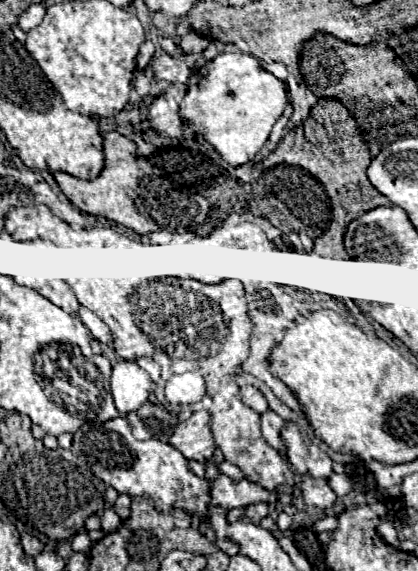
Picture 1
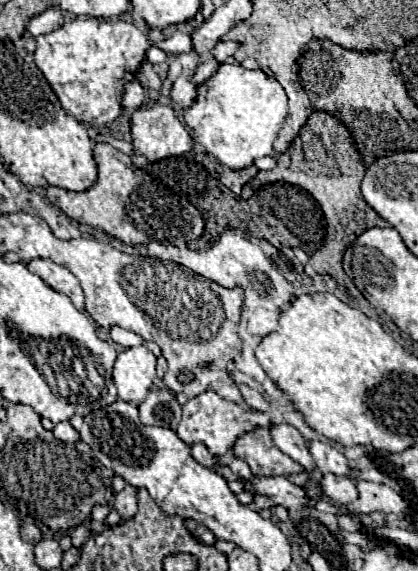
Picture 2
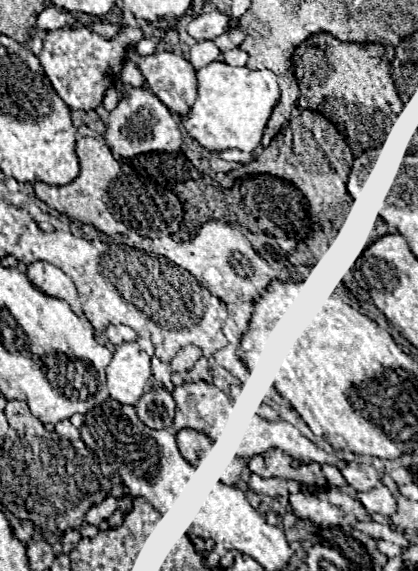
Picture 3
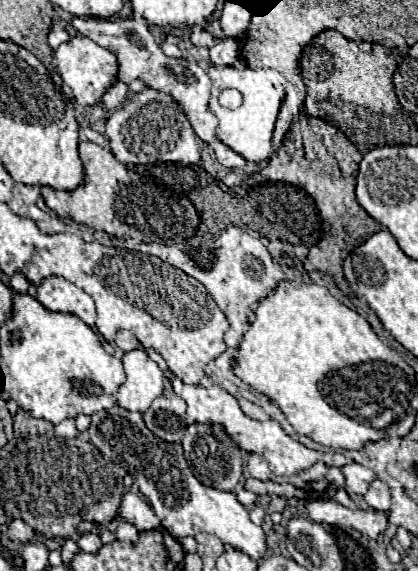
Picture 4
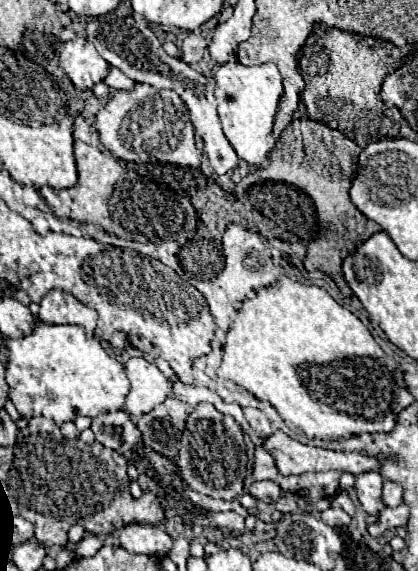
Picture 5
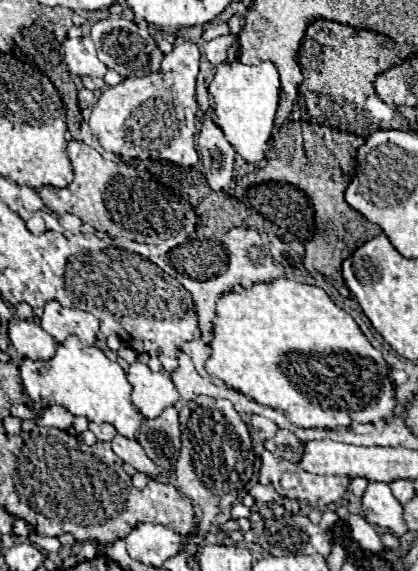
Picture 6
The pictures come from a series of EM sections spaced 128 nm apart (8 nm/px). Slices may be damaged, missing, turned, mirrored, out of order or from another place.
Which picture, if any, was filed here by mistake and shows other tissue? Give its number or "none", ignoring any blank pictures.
none

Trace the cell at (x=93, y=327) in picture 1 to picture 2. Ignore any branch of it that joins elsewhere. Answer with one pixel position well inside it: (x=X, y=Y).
(x=122, y=337)

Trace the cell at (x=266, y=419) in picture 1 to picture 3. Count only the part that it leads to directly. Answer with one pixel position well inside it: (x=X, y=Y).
(x=332, y=476)

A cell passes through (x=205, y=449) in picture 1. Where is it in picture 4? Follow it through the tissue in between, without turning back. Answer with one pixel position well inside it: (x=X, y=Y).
(x=211, y=405)

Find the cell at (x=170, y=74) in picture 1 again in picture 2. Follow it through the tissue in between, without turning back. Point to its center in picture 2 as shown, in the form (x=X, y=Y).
(x=147, y=75)

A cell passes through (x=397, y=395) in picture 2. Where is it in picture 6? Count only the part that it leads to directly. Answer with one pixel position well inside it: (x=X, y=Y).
(x=285, y=344)

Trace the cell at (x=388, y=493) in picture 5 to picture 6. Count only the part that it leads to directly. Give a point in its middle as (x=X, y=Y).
(x=403, y=490)

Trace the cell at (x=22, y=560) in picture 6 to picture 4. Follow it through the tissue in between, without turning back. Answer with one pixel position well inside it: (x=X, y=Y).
(x=36, y=555)

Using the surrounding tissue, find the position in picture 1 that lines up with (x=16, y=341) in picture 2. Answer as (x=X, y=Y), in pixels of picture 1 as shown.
(x=15, y=349)

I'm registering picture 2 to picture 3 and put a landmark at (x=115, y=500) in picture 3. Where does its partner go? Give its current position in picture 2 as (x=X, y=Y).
(x=122, y=504)

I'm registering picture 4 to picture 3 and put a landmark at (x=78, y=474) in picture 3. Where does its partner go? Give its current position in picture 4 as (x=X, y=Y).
(x=82, y=476)

